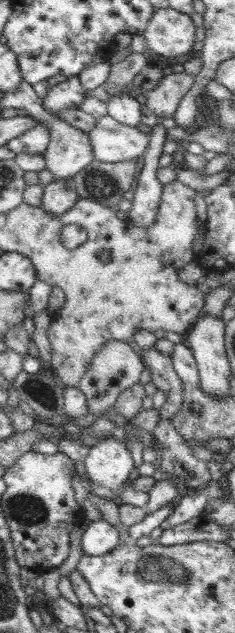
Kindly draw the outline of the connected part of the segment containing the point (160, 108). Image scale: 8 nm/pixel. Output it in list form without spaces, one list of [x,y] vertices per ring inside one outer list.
[[[185,71],[172,72],[161,78],[142,101],[159,120],[172,117],[179,101],[190,91],[193,83],[193,75],[188,75]]]

